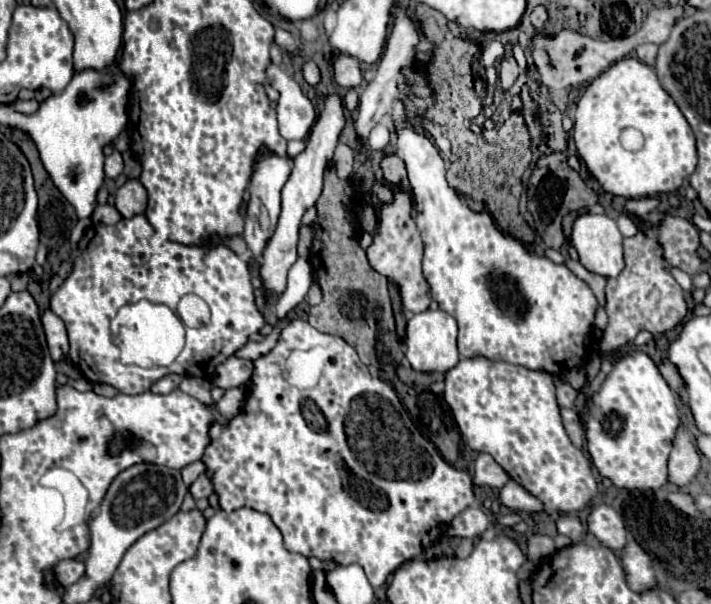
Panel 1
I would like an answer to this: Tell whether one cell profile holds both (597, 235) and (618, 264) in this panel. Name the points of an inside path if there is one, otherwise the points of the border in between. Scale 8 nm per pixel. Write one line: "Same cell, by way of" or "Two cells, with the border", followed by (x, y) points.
Same cell, by way of (610, 248)

